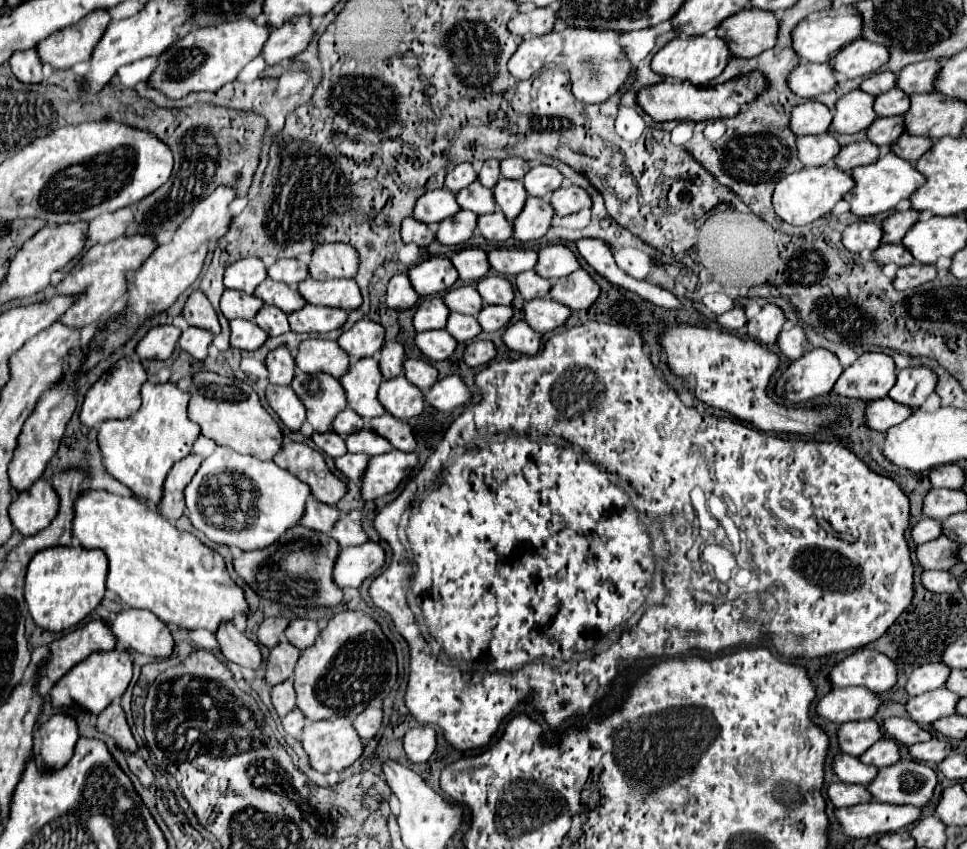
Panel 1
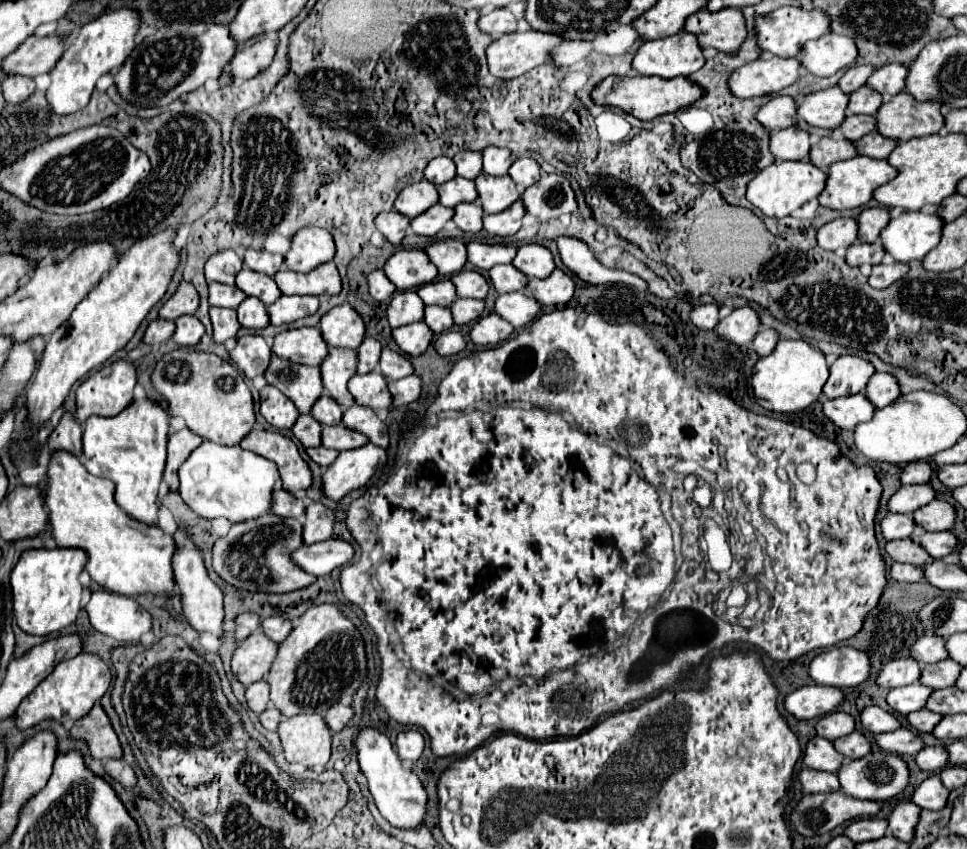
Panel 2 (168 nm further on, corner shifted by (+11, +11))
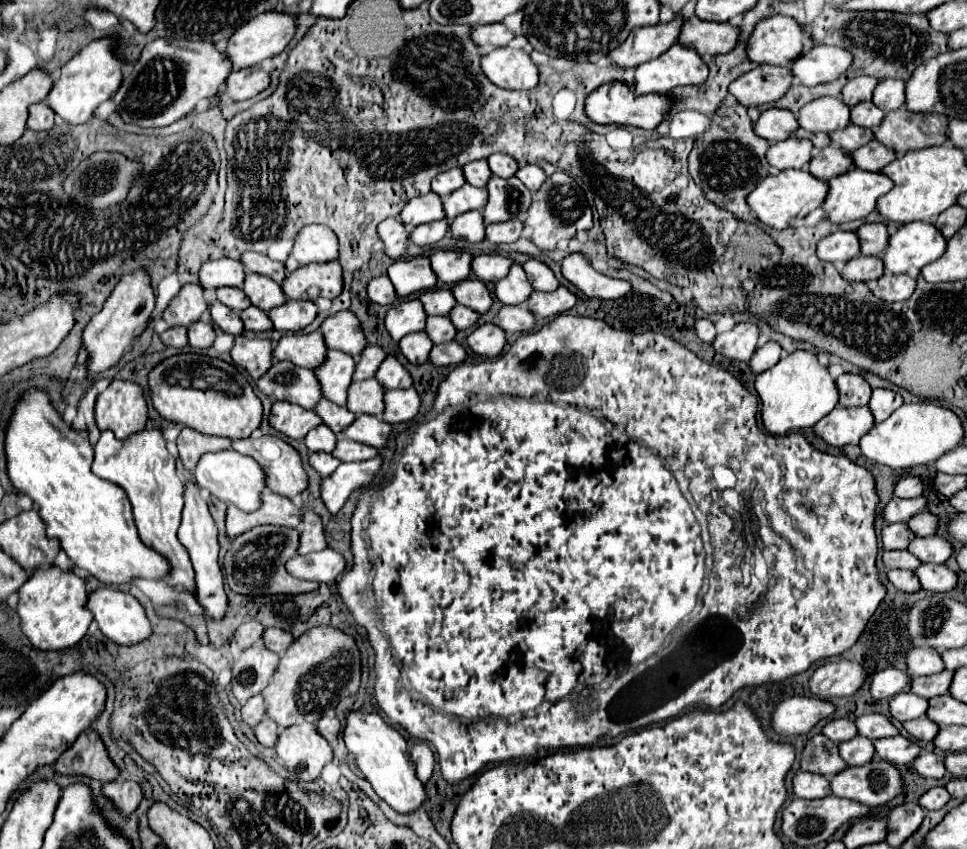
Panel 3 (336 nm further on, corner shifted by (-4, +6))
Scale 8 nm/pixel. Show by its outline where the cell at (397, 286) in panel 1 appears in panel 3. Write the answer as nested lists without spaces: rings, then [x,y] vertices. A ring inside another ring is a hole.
[[[384,275],[384,277],[376,277],[368,283],[368,297],[374,301],[374,303],[380,303],[380,305],[392,305],[398,301],[396,297],[396,289],[392,287],[392,281]]]

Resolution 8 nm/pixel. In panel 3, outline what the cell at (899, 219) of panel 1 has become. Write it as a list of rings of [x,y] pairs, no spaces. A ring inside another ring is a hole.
[[[866,223],[858,231],[860,253],[864,255],[882,255],[888,247],[888,229],[884,223]]]

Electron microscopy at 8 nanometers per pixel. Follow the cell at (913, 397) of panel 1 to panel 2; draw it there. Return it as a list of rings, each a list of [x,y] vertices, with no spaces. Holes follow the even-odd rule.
[[[873,374],[867,382],[865,396],[875,408],[883,408],[899,398],[899,386],[891,374]]]

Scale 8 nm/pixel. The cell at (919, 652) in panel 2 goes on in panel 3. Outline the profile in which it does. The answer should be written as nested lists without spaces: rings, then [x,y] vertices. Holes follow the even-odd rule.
[[[916,647],[910,649],[906,655],[908,671],[912,677],[916,675],[934,675],[944,669],[944,663],[940,659],[938,651],[932,651],[932,647]]]

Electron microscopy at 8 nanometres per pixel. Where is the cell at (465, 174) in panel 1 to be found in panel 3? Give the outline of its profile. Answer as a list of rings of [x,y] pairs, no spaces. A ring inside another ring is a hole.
[[[454,167],[454,169],[444,171],[444,173],[440,173],[440,175],[434,177],[434,181],[432,181],[432,191],[438,193],[440,197],[446,197],[446,195],[450,195],[452,191],[456,191],[458,187],[462,187],[464,183],[466,183],[466,179],[464,179],[464,175],[462,175],[462,169],[460,169],[460,167]]]

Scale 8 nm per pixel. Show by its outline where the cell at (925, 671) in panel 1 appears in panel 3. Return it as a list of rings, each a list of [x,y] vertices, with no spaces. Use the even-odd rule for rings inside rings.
[[[888,667],[884,671],[878,671],[872,677],[870,693],[874,699],[892,699],[894,695],[902,693],[910,683],[912,683],[912,677],[908,675],[908,671]]]

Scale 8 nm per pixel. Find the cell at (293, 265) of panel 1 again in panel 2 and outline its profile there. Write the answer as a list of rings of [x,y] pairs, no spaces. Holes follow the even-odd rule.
[[[247,248],[243,254],[243,264],[255,272],[263,272],[267,276],[273,276],[275,272],[279,272],[281,264],[283,264],[283,256],[281,254],[269,254],[263,250],[253,250]]]

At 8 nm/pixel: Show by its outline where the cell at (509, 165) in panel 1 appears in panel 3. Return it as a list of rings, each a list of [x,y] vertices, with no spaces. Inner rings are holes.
[[[494,153],[488,157],[488,163],[490,163],[490,169],[494,175],[502,177],[502,179],[508,179],[512,177],[516,171],[518,171],[518,161],[506,153]]]

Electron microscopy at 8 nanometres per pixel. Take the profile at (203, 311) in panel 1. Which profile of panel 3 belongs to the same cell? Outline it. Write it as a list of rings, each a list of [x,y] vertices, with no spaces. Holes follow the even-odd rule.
[[[184,285],[180,293],[170,301],[164,311],[164,321],[168,327],[192,323],[188,319],[200,319],[202,313],[208,311],[208,303],[204,299],[204,291],[200,285]]]

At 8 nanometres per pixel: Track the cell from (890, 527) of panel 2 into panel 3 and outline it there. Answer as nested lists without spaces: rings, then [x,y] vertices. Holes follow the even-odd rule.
[[[892,523],[882,527],[882,545],[884,549],[906,549],[908,543],[914,539],[912,531],[908,531],[906,523]]]

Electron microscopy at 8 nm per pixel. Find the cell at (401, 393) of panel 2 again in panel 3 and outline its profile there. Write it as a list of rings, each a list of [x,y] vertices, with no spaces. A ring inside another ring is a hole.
[[[410,387],[410,389],[386,391],[384,403],[386,403],[384,419],[394,425],[394,423],[410,421],[418,413],[422,399],[420,399],[418,391],[414,387]]]

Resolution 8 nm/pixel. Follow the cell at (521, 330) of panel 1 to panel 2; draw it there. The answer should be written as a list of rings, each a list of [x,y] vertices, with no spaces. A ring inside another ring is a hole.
[[[489,314],[489,316],[479,318],[473,324],[469,336],[479,346],[495,346],[495,344],[507,340],[513,334],[513,330],[515,328],[509,326],[503,318],[497,318],[497,314]]]

